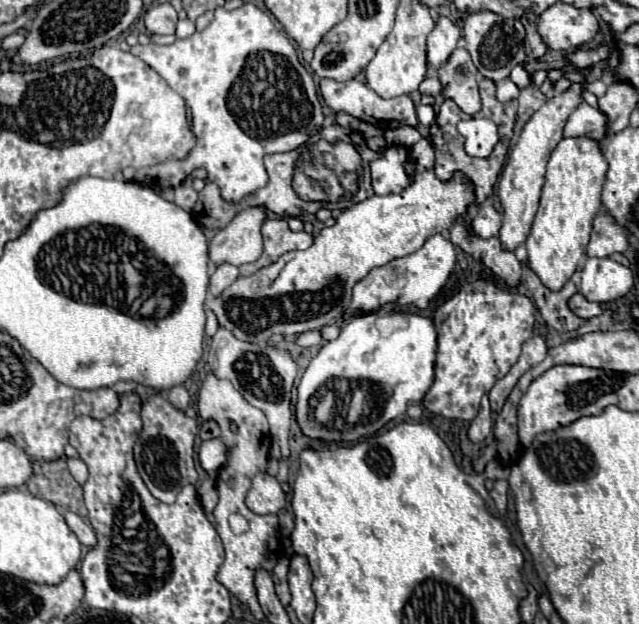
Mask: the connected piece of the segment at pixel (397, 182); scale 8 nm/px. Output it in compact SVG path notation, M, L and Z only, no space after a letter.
M390 146L384 150L384 156L370 164L372 168L372 186L374 192L384 194L398 194L402 192L410 180L404 172L404 162L408 158L408 150L404 146Z

